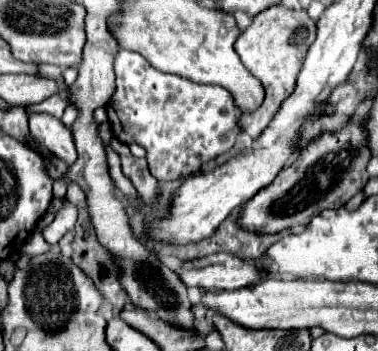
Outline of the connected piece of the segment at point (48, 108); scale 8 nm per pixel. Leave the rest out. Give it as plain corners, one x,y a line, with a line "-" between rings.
55,94
55,96
51,96
51,98
47,98
45,102
41,102
41,104
35,104
35,106
25,106
25,110
27,110
27,116
33,116
33,114
51,114
51,116
55,116
55,118
61,118
63,116
63,110
65,110
65,106
63,106
63,100
61,100
61,96
59,94

